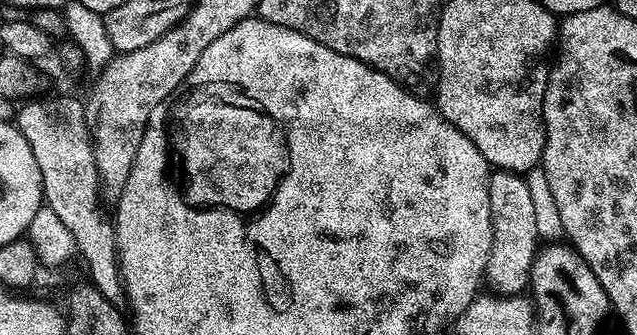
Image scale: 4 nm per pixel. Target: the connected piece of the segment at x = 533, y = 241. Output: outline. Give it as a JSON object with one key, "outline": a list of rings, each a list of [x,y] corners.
{"outline":[[[495,169],[489,176],[489,211],[493,223],[493,243],[487,260],[486,284],[499,297],[514,297],[528,288],[535,254],[541,248],[541,238],[529,196],[527,178],[522,173]]]}

